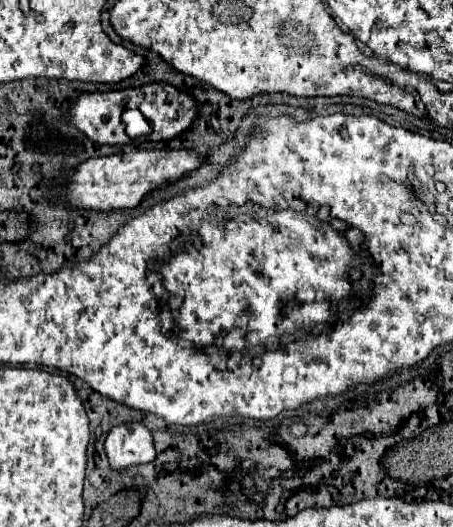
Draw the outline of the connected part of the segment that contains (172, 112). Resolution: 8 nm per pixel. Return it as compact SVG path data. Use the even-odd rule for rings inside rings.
M147 83L141 87L131 87L131 109L139 109L151 123L153 127L151 141L167 141L177 137L183 131L187 131L199 117L195 99L187 91L179 93L179 89L169 83Z

